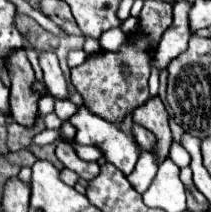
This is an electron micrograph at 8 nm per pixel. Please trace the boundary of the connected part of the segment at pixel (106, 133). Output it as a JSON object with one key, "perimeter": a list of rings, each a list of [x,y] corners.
{"perimeter":[[[84,104],[78,106],[76,114],[68,120],[76,128],[76,144],[96,144],[102,148],[104,158],[112,162],[126,176],[134,170],[138,160],[138,146],[116,126],[100,116],[94,116]]]}

